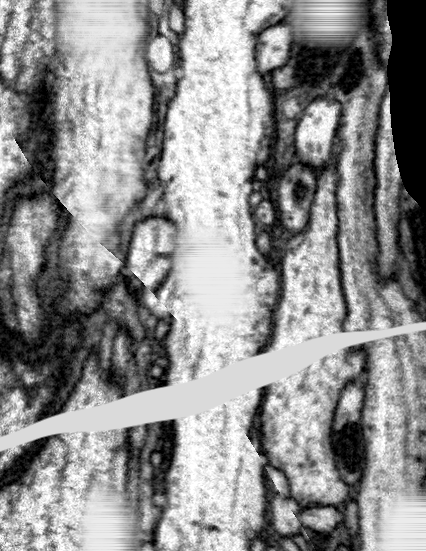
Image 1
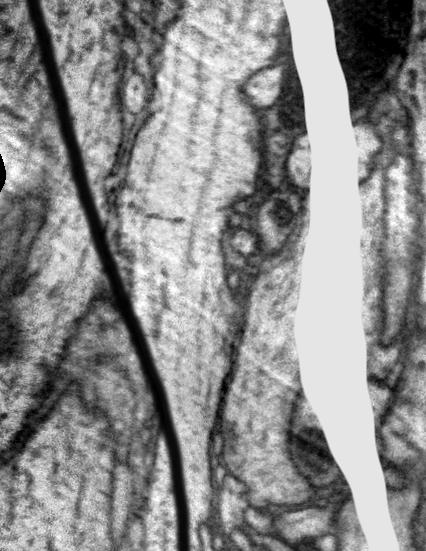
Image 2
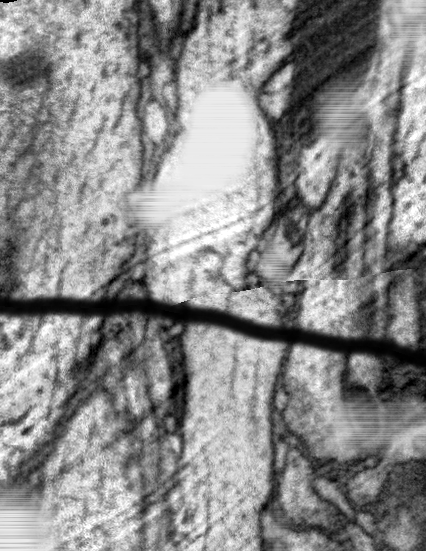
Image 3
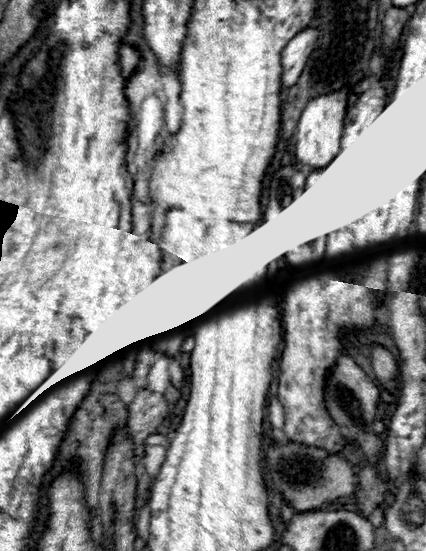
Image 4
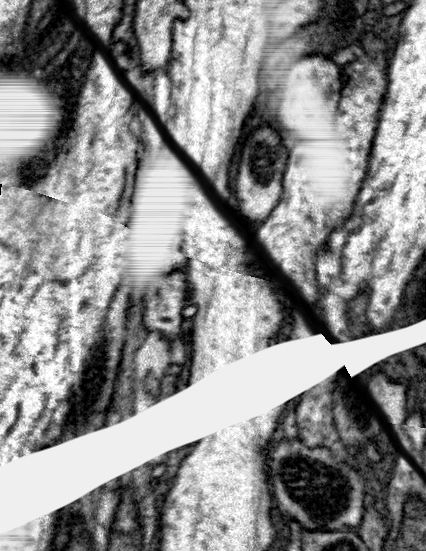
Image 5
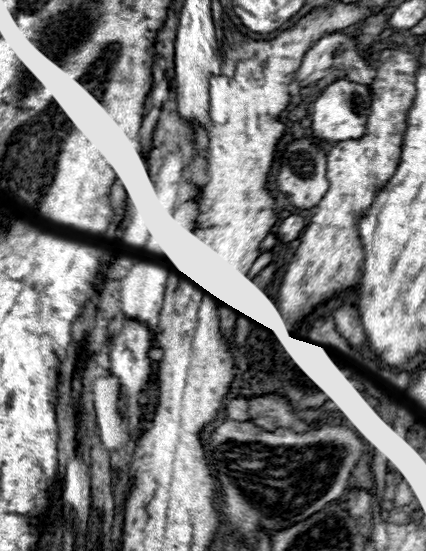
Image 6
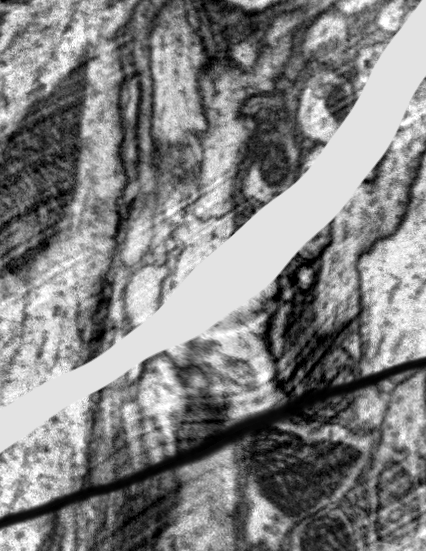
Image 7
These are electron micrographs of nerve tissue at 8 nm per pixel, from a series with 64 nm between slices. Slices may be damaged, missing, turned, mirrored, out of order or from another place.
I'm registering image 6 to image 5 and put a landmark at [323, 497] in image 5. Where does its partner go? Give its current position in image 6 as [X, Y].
[295, 482]

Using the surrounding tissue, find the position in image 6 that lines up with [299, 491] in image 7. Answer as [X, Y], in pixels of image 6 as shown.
[284, 504]

